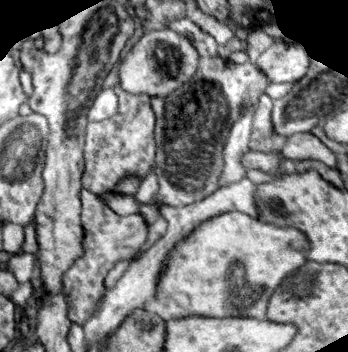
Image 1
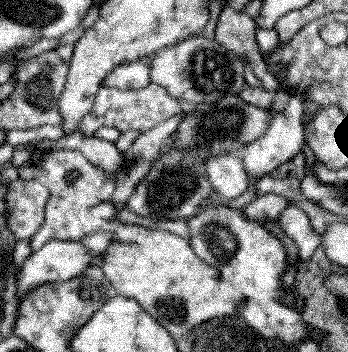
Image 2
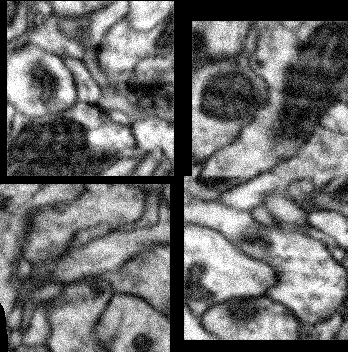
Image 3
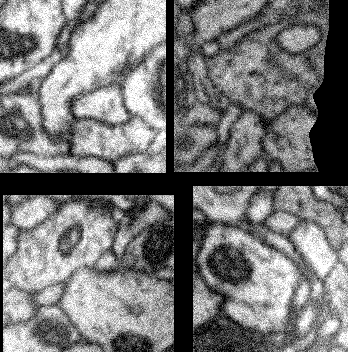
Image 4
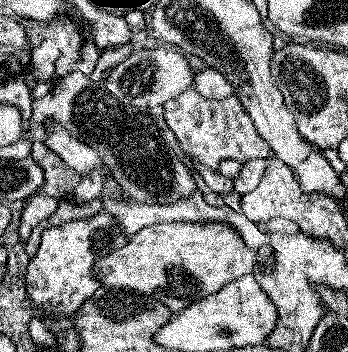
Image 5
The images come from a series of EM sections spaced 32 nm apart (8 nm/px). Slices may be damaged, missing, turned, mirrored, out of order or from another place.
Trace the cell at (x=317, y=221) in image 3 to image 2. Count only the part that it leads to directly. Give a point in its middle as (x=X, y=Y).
(x=295, y=222)

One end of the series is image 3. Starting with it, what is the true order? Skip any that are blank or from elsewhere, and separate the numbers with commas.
3, 1, 5, 2, 4

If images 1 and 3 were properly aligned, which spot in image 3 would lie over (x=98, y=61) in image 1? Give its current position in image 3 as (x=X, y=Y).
(x=331, y=68)

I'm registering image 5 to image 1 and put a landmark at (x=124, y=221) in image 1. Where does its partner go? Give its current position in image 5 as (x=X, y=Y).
(x=256, y=192)

